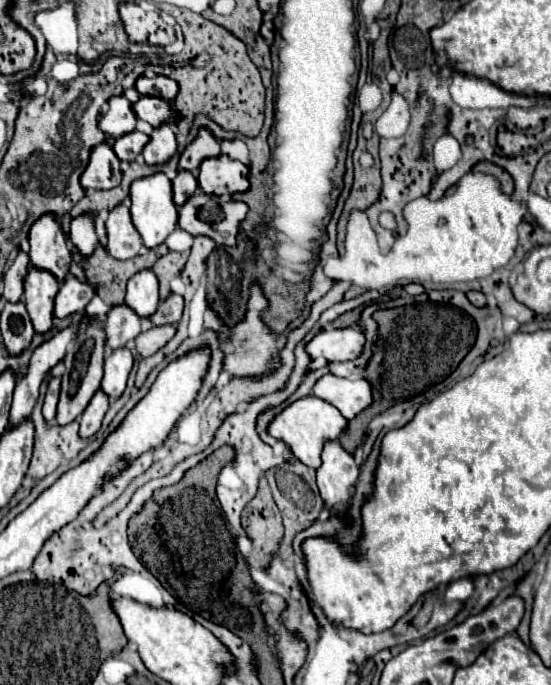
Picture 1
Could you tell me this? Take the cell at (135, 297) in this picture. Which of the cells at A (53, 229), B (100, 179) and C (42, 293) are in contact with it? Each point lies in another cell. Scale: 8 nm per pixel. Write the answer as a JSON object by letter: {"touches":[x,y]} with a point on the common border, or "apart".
{"A":"apart","B":"apart","C":"apart"}

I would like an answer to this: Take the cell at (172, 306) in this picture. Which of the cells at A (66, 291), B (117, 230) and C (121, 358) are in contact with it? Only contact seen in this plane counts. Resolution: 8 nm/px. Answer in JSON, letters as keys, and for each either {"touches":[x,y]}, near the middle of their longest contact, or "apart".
{"A":"apart","B":"apart","C":"apart"}

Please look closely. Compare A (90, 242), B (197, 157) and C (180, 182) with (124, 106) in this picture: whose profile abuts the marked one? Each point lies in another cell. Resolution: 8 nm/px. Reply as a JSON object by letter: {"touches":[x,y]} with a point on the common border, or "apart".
{"A":"apart","B":"apart","C":"apart"}

